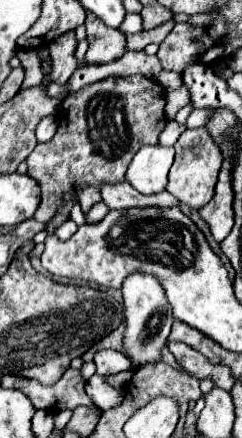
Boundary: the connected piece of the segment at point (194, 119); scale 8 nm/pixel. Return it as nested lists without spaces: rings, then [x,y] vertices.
[[[205,108],[202,110],[192,109],[186,121],[186,127],[189,129],[202,127],[202,118],[208,118],[209,114]]]

